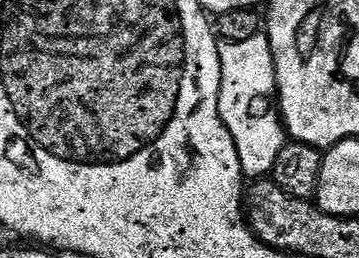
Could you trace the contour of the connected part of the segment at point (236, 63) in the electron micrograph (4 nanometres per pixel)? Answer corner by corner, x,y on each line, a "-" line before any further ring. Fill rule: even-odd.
259,37
247,43
232,43
221,52
221,56
225,82
222,84
220,110
222,120
238,147
243,174
248,177
269,176
276,165
276,157
288,142
288,132
276,106
278,72
270,40

